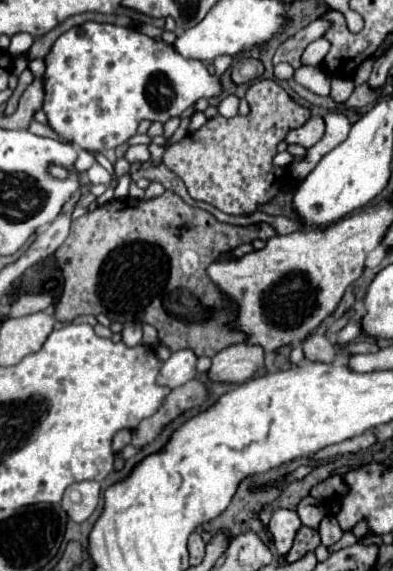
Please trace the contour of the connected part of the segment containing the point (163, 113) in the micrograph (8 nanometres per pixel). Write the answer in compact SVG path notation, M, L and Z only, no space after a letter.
M87 21L83 25L65 31L45 57L45 103L47 125L63 139L87 151L115 149L137 133L141 121L161 121L179 117L187 107L195 105L201 97L215 97L221 91L221 83L215 75L209 75L207 67L197 59L181 57L173 45L151 39L135 27L119 27L111 23Z

